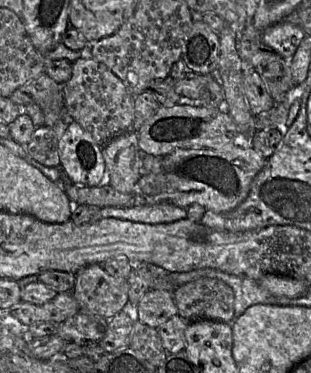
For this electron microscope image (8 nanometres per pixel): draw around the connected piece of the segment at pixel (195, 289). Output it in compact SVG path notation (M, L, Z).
M200 278L176 287L174 300L178 315L186 321L211 320L234 322L234 292L225 282L216 278Z

